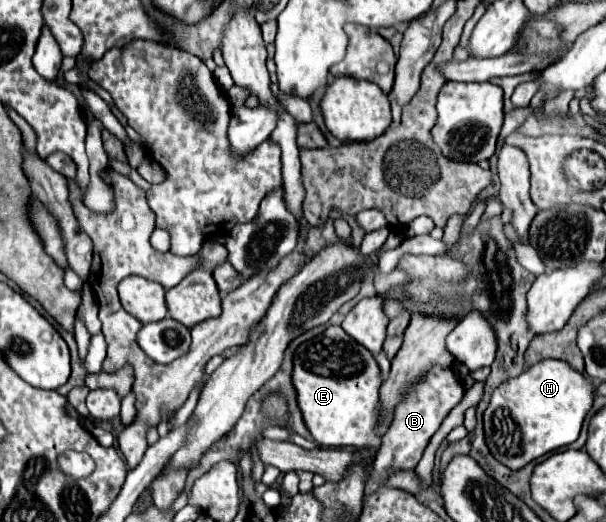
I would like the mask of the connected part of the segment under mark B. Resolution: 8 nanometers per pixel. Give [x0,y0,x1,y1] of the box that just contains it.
[366,368,464,496]

